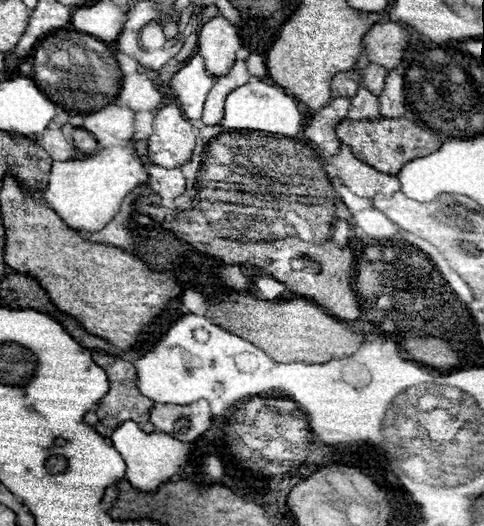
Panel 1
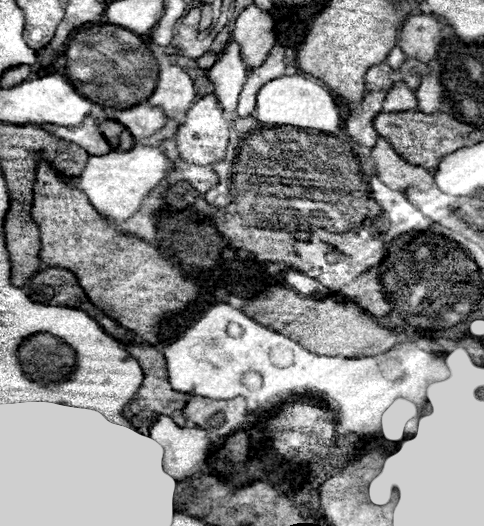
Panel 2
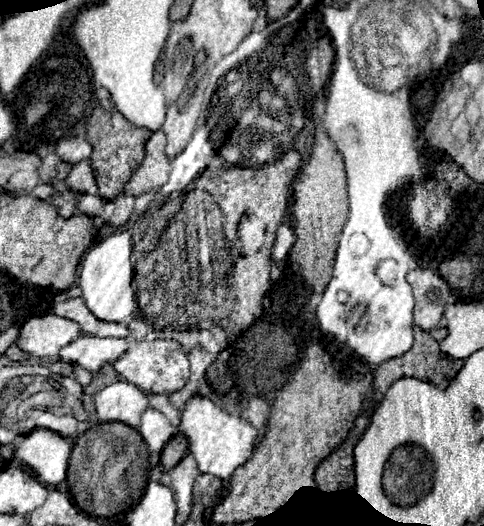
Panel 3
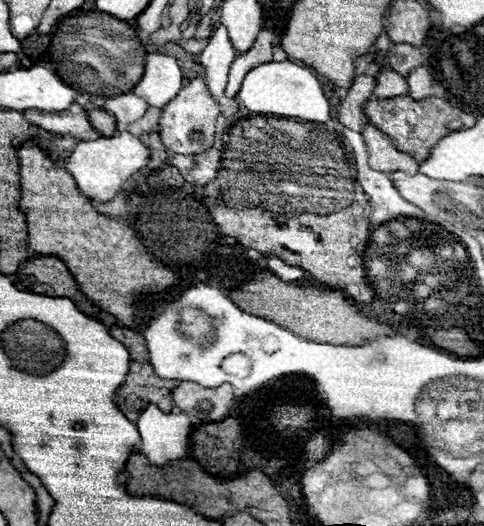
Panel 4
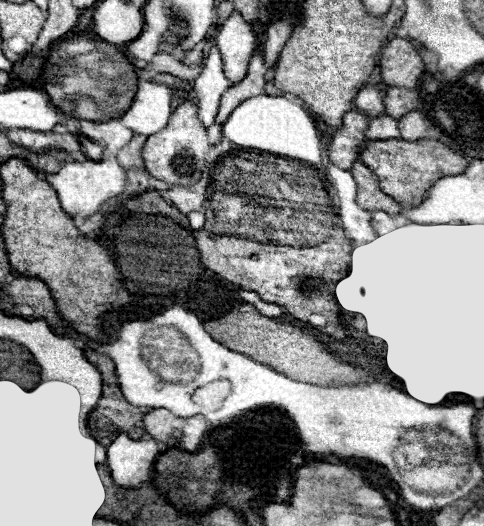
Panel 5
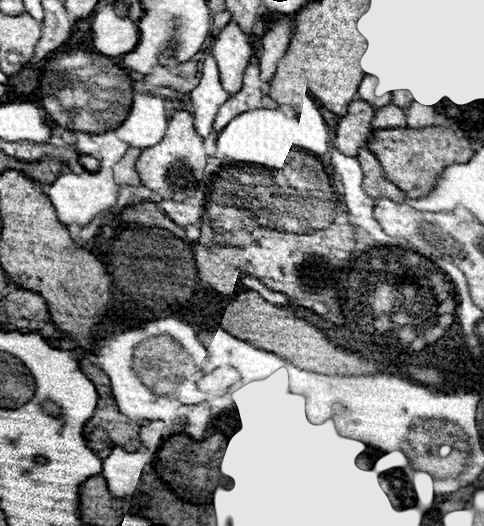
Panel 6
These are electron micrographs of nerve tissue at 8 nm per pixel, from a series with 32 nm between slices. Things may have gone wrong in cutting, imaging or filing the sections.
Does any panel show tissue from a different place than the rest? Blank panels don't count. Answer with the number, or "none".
none

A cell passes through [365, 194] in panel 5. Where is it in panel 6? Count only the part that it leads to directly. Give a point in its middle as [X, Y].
[374, 183]

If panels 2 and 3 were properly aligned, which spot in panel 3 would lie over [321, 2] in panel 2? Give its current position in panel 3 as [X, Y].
[4, 276]

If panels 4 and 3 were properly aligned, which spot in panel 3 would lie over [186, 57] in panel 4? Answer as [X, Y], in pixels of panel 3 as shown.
[94, 381]

